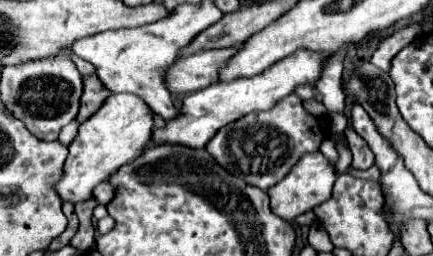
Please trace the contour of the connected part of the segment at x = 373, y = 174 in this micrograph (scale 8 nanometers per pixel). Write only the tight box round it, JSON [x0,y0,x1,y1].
[348,164,381,181]

